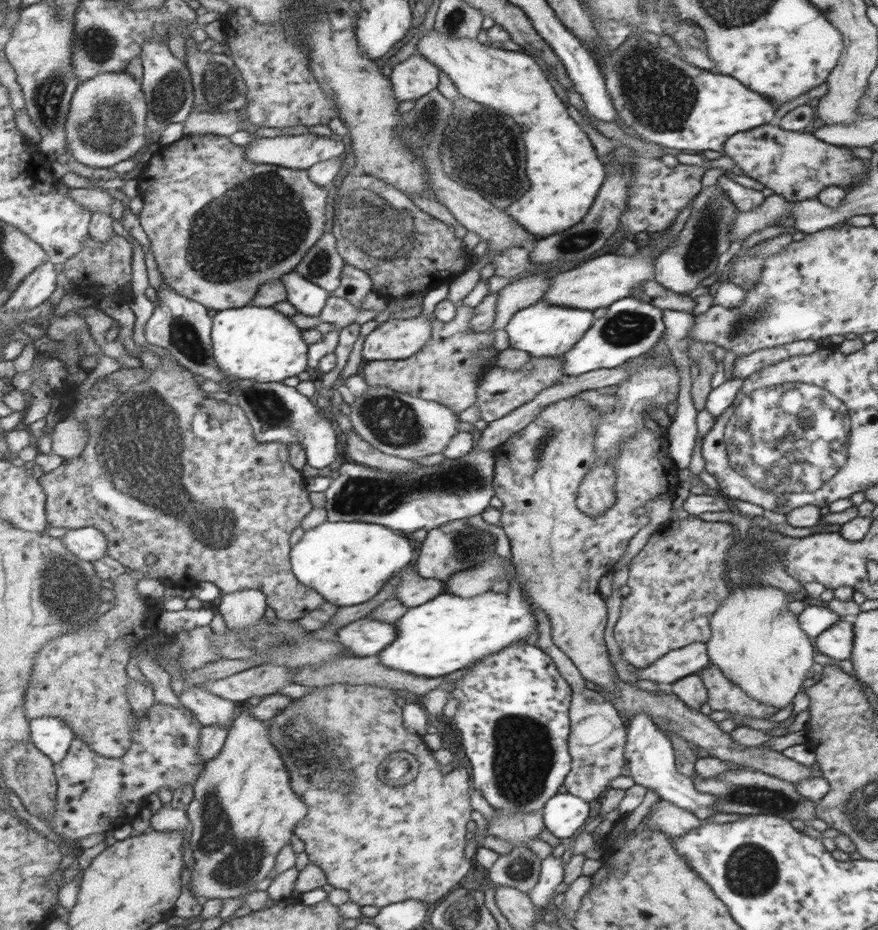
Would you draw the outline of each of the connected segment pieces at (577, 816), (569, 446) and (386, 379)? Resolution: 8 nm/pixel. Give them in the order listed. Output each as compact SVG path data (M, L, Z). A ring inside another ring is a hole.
M557 794L543 808L546 828L558 839L572 840L581 826L588 822L591 806L578 795Z
M574 396L571 398L566 398L565 400L560 400L547 408L544 408L540 415L531 423L529 423L524 429L516 432L513 436L510 436L501 446L493 449L492 452L496 456L497 470L495 471L494 478L494 489L495 494L498 499L502 501L502 517L501 526L508 540L510 542L510 548L512 552L512 562L516 566L518 571L518 577L522 580L522 586L525 586L524 592L528 594L530 602L534 606L542 608L551 619L552 624L552 637L554 638L554 643L565 653L567 657L576 664L577 669L580 674L587 680L593 682L597 689L601 693L613 694L617 687L615 685L615 680L617 678L617 673L613 674L613 664L607 662L607 650L605 650L605 644L603 644L603 626L605 626L605 604L603 600L597 600L597 616L595 616L595 572L601 572L601 566L605 566L607 570L619 561L625 552L625 547L629 542L629 539L634 536L634 534L643 528L647 521L648 516L635 516L633 510L635 508L641 508L647 500L657 500L655 496L657 494L664 494L664 496L671 496L675 486L677 486L678 472L677 468L673 466L673 462L667 458L667 442L659 442L659 436L657 434L651 434L649 429L642 428L640 432L636 432L634 436L622 440L618 452L616 452L615 459L613 459L613 470L615 471L615 494L616 501L610 506L603 514L600 516L589 516L585 514L581 507L578 506L578 490L586 477L586 474L590 472L591 468L595 468L595 429L598 425L598 418L600 413L591 407L585 400L575 399Z
M458 304L457 318L453 322L441 322L433 318L433 335L417 354L398 361L368 361L363 367L363 375L370 386L388 386L397 392L410 394L425 400L450 406L451 410L462 413L478 404L478 386L484 376L476 375L476 366L482 360L482 348L493 344L493 336L488 332L473 332L471 321L476 307Z

